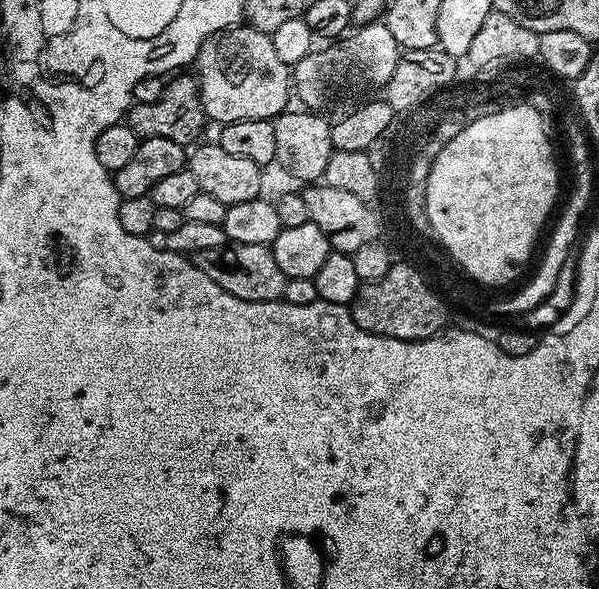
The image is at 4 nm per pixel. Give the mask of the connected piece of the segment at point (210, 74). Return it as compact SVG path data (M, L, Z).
M240 25L210 35L197 53L194 74L202 93L203 112L215 125L254 119L274 120L288 110L287 94L292 94L292 68L273 49L270 35Z

